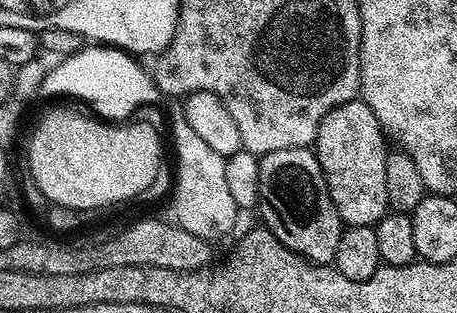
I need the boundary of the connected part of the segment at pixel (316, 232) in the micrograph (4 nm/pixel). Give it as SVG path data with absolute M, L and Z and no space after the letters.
M305 147L277 149L259 160L259 202L262 222L291 251L320 265L334 264L337 241L341 241L345 224L339 218L314 150Z

